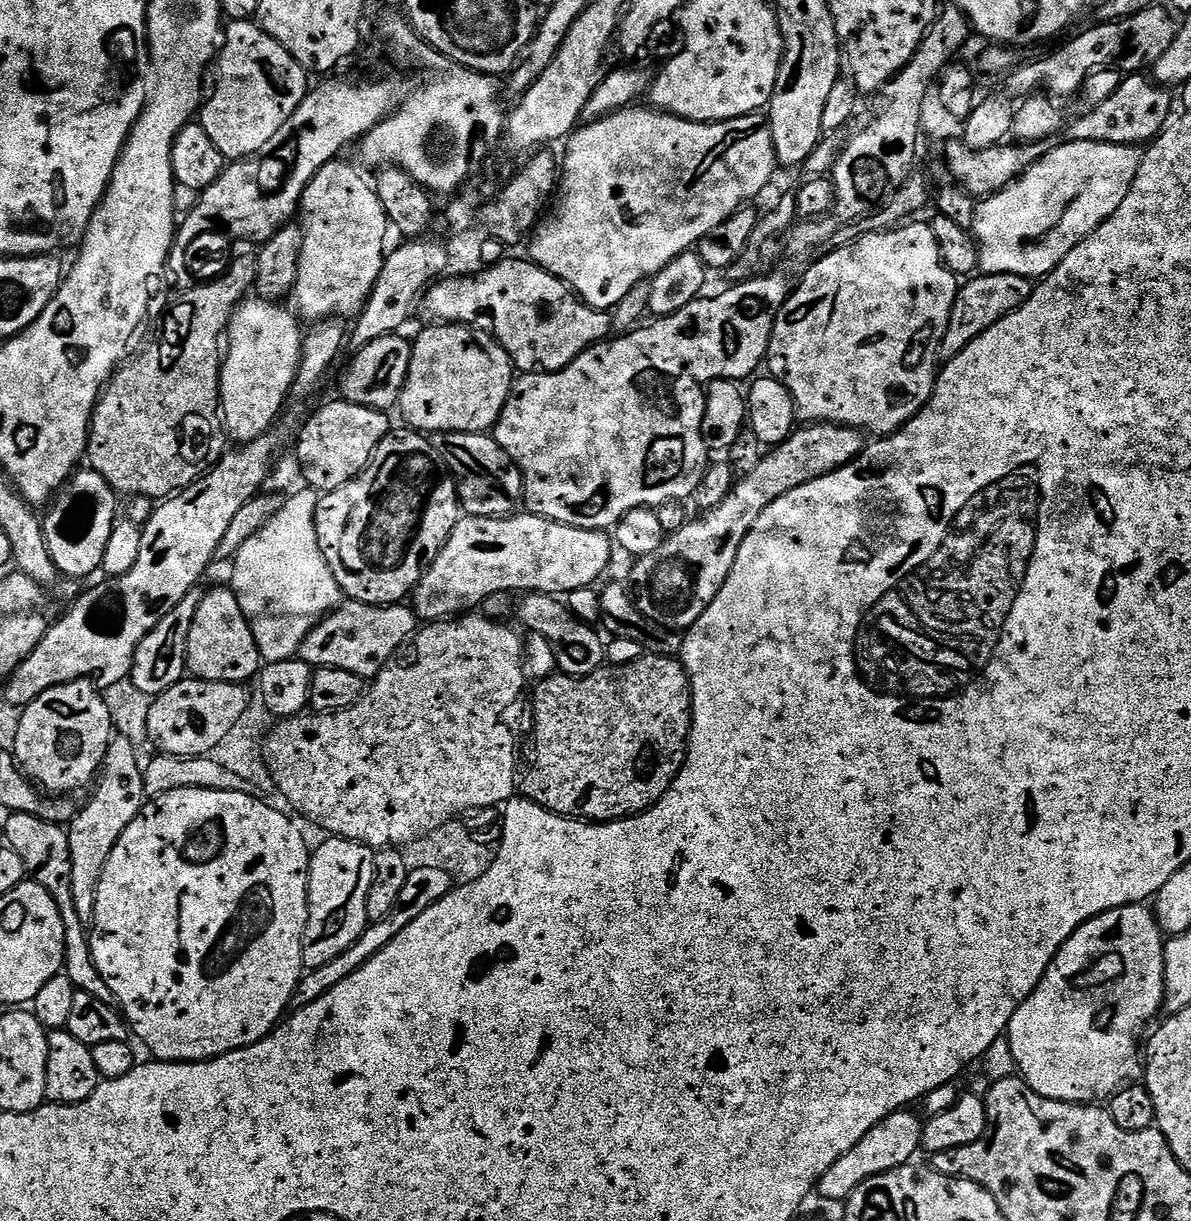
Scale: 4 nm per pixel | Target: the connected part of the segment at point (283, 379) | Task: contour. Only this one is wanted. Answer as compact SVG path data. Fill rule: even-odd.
M253 298L245 299L244 303L236 308L236 313L232 315L232 321L228 323L226 351L223 353L222 363L220 365L220 411L224 418L224 430L227 439L229 441L236 440L235 443L237 445L254 442L271 429L268 427L275 422L276 415L279 414L280 407L284 404L284 399L288 400L292 391L292 386L299 370L300 356L303 354L303 342L305 337L305 333L302 330L300 332L301 321L298 319L297 313L293 311L293 309L292 313L290 309L283 308L285 306L283 303L274 300L265 300L263 298L255 298L256 300L252 299Z

